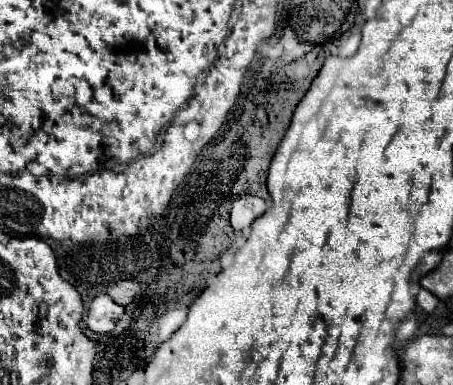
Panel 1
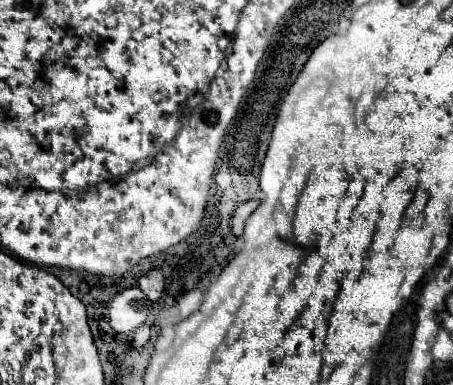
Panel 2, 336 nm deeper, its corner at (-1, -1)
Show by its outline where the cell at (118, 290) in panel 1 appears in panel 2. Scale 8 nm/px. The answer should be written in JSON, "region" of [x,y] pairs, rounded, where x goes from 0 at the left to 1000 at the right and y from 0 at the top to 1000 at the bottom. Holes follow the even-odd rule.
{"region":[[[333,699],[329,709],[320,709],[316,719],[307,719],[302,745],[320,761],[320,771],[329,782],[347,782],[360,761],[360,709],[351,699]]]}

